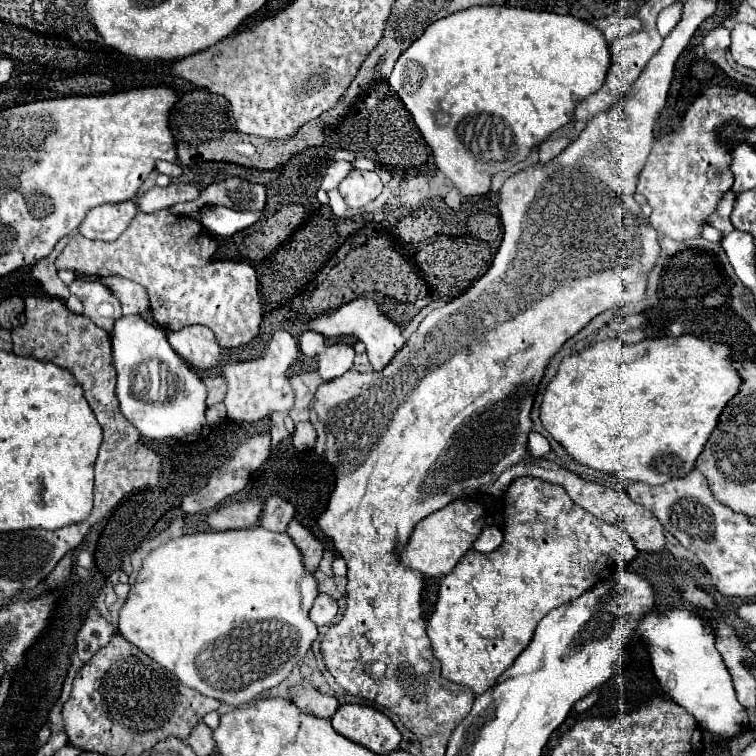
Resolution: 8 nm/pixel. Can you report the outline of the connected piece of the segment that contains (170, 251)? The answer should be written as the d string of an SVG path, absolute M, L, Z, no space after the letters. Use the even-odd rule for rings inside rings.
M169 211L139 213L117 241L111 241L111 243L93 241L83 235L71 237L63 253L57 257L55 267L57 271L69 269L69 271L95 275L95 277L109 277L109 275L127 277L147 289L147 295L151 301L151 313L163 329L179 331L181 327L187 327L191 323L201 323L215 333L215 339L221 347L231 349L231 347L249 343L259 333L263 313L261 313L261 299L257 293L257 273L245 261L215 259L213 257L215 247L217 247L217 241L209 239L209 233L205 233L205 227L191 217L179 217Z

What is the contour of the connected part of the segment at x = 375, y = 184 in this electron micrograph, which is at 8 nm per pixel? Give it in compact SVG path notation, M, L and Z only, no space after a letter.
M353 169L341 183L339 193L343 195L345 203L353 209L365 207L373 199L377 199L383 191L383 181L375 171L359 171Z

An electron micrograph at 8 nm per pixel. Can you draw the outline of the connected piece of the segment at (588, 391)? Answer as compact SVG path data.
M681 335L681 337L645 339L645 341L639 341L633 345L625 345L621 339L605 339L601 343L591 345L589 349L583 349L581 353L571 355L561 361L555 379L549 383L545 397L543 397L541 423L551 433L551 437L555 441L559 441L567 449L567 453L571 453L579 463L589 465L597 471L605 471L605 473L613 473L613 475L631 479L631 481L641 481L647 485L663 485L665 481L685 477L695 467L695 461L697 461L701 449L705 447L705 441L717 427L717 417L721 415L721 409L725 409L725 405L733 399L735 393L739 393L739 389L741 389L741 377L739 377L739 371L735 367L731 367L731 349L723 343L715 343L713 339L703 339L697 335Z

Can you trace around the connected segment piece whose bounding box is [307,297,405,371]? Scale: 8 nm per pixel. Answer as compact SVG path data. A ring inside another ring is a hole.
M357 297L341 307L337 307L333 313L321 313L321 317L311 317L307 321L307 327L311 331L317 331L321 333L323 337L339 337L339 335L355 335L359 341L365 343L367 347L367 355L369 355L369 361L373 365L375 371L383 369L391 359L393 355L397 353L397 349L403 347L405 339L401 337L401 329L397 323L393 323L385 313L381 313L379 309L379 303L375 299L369 299L369 297Z

